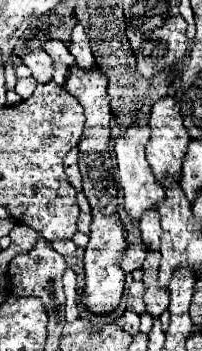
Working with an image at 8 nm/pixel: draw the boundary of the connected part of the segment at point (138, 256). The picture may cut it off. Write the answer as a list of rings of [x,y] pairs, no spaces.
[[[135,244],[135,246],[127,246],[121,266],[125,272],[133,272],[135,269],[142,269],[143,260],[145,260],[145,246],[143,244]]]

